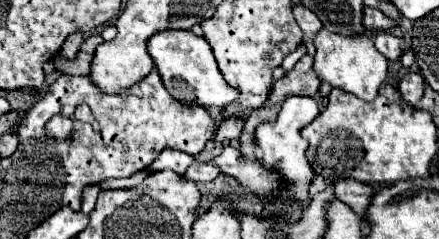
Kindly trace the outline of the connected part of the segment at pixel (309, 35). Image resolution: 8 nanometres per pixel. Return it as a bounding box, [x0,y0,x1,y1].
[295,18,323,48]

